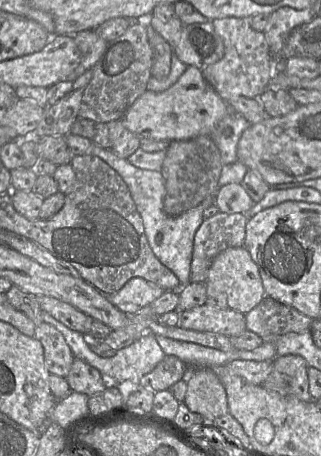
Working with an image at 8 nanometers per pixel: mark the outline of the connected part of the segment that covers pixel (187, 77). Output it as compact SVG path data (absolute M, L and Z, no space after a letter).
M187 66L177 82L167 90L158 93L146 90L120 120L140 139L179 141L209 136L228 113L228 103L207 82L202 70L195 66Z

